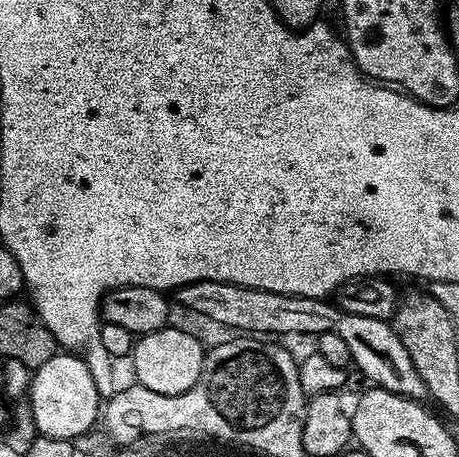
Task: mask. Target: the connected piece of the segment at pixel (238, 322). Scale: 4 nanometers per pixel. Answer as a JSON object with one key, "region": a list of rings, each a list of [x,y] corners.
{"region":[[[199,280],[175,291],[177,302],[186,306],[193,314],[230,326],[233,332],[244,332],[249,336],[277,336],[273,334],[310,334],[316,336],[323,332],[335,332],[351,351],[351,363],[363,377],[378,390],[395,392],[404,398],[426,397],[425,385],[403,348],[403,340],[394,332],[392,325],[383,319],[371,316],[352,315],[343,311],[332,301],[324,298],[304,298],[294,294],[276,294],[266,290],[252,290],[246,286],[236,286],[230,282]]]}

